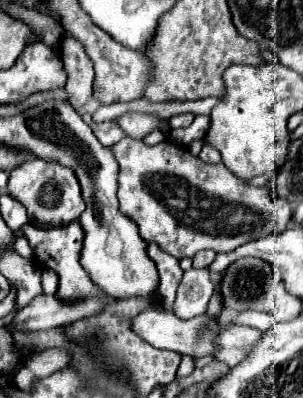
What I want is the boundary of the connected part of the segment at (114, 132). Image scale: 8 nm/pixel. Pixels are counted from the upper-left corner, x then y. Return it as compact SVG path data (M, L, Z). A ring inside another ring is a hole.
M82 113L82 119L92 127L92 131L98 135L98 139L100 139L102 145L112 147L112 145L116 145L116 141L120 141L122 137L126 137L126 133L118 125L118 121L104 121L100 125L94 125L90 113Z

